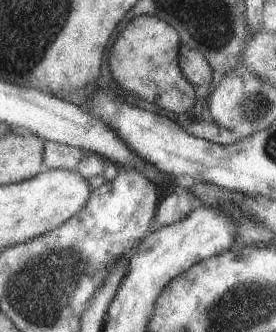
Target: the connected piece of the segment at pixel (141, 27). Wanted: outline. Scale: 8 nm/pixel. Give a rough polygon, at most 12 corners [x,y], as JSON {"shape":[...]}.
{"shape":[[138,16],[110,46],[120,88],[184,114],[212,82],[178,32]]}

